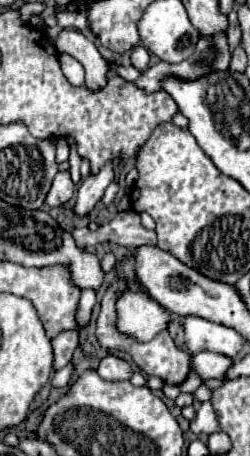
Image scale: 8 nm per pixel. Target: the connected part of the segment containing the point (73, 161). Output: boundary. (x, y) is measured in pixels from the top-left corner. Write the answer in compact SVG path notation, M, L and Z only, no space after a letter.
M64 137L66 141L68 141L68 147L70 147L70 159L68 159L68 163L70 163L70 175L72 175L72 181L74 183L78 183L80 181L80 155L78 155L78 151L76 151L76 143L74 143L74 139L72 137Z

